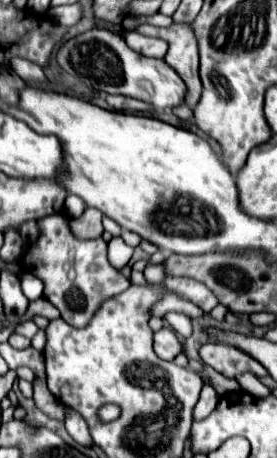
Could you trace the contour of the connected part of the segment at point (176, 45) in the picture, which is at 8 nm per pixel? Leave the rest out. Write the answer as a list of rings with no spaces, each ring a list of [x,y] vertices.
[[[142,24],[136,28],[140,34],[148,34],[154,38],[162,38],[168,42],[168,52],[166,52],[166,62],[182,76],[182,80],[188,86],[188,100],[186,104],[190,108],[196,106],[202,84],[200,84],[200,54],[198,54],[198,40],[194,34],[192,24],[172,24],[168,28],[156,28],[150,24]]]

